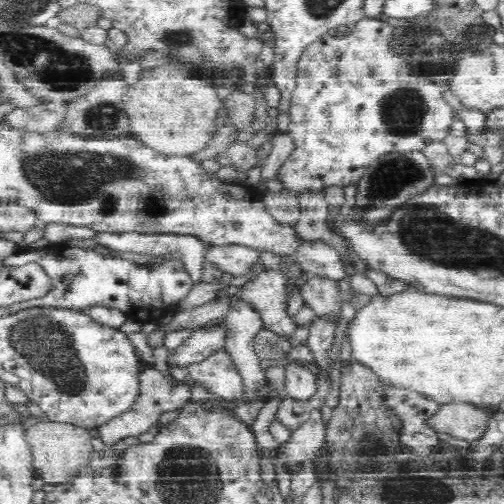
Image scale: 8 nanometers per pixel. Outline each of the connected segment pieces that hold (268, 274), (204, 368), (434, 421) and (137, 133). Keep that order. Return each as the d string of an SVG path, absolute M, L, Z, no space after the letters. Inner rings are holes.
M264 269L239 288L238 295L258 307L266 329L289 336L296 325L286 312L286 279L282 272Z
M220 346L208 358L190 365L187 369L195 385L209 390L210 394L221 399L223 405L231 402L235 392L245 390L246 383L224 346Z
M464 403L442 405L436 416L427 420L439 434L446 433L474 444L486 436L489 417L484 410Z
M170 64L143 69L139 79L124 93L124 110L129 120L130 134L138 142L168 156L188 157L202 150L217 131L214 121L223 102L218 99L215 85L194 78L188 70L172 68Z

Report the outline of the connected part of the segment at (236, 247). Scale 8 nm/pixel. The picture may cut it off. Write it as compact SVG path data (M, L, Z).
M216 244L206 248L204 261L215 264L223 272L235 276L245 274L254 261L259 259L259 251L243 244Z

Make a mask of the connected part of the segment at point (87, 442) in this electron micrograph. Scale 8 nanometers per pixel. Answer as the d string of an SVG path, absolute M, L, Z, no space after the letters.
M47 419L25 429L25 442L31 454L32 469L45 484L59 485L75 477L76 472L91 460L92 439L87 428Z

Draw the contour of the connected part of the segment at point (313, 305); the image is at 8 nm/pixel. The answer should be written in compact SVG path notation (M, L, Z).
M306 273L306 282L299 288L304 304L317 316L338 312L343 302L343 286L330 278Z

